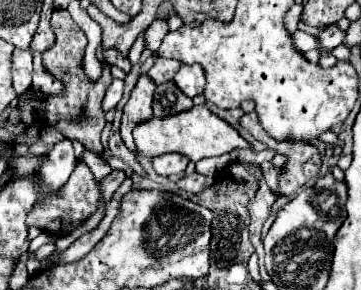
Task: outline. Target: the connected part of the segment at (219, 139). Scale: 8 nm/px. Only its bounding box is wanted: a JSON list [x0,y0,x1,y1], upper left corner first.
[133,106,249,162]

